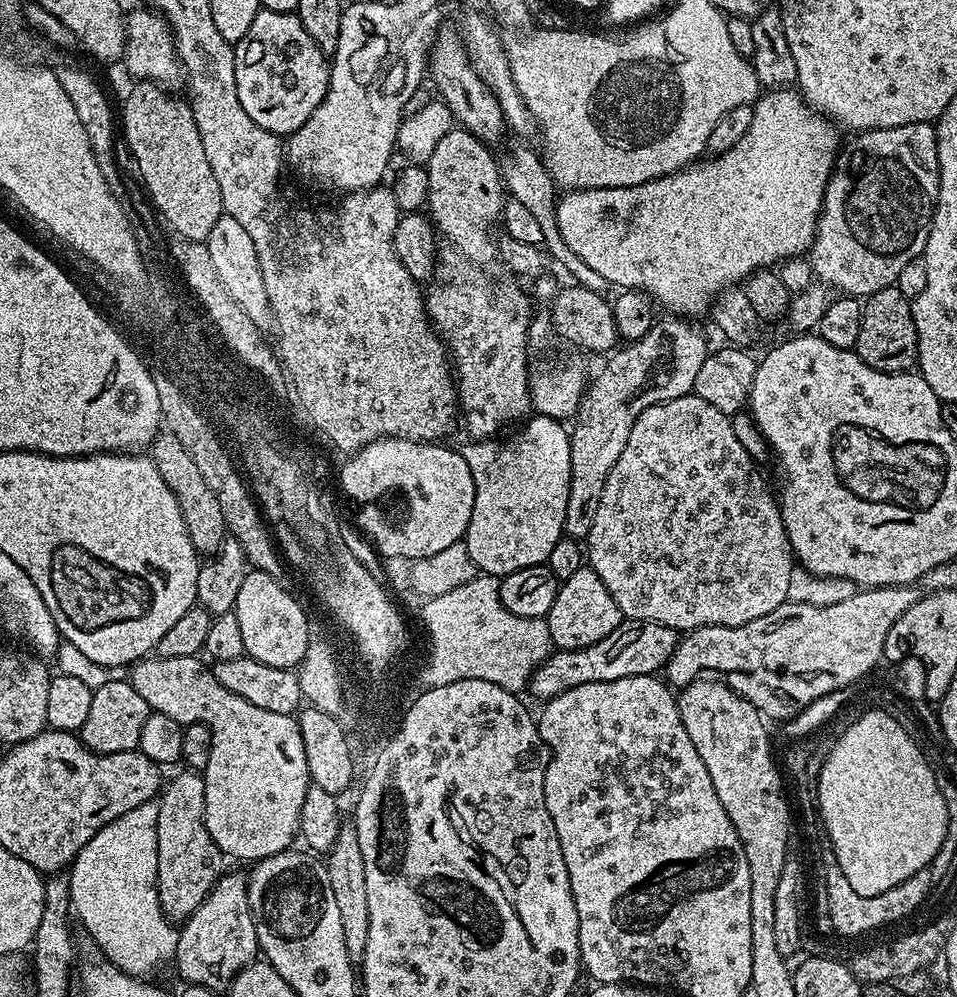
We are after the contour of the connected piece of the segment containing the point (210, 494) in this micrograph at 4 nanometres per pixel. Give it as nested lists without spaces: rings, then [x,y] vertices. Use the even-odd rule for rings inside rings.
[[[161,430],[156,433],[156,437],[153,438],[150,445],[150,455],[158,474],[162,474],[162,482],[166,482],[166,486],[170,486],[174,498],[178,498],[178,506],[182,510],[182,518],[186,522],[186,530],[190,534],[190,542],[196,548],[197,553],[215,553],[226,539],[224,515],[222,514],[222,506],[218,506],[218,498],[214,494],[214,490],[210,490],[210,486],[206,486],[206,478],[202,478],[194,458],[190,458],[190,453],[186,451],[186,446],[182,446],[182,442],[178,442],[178,438],[171,430]]]

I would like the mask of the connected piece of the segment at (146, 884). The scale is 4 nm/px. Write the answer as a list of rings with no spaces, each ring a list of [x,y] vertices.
[[[147,800],[134,810],[126,810],[114,822],[102,826],[70,865],[67,873],[70,898],[75,915],[80,915],[86,931],[92,935],[91,943],[102,953],[103,959],[127,975],[148,978],[164,963],[171,961],[178,950],[180,937],[177,925],[165,916],[158,894],[158,803]]]

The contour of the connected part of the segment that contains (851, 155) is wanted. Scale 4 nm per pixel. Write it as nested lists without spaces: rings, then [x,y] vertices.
[[[914,122],[906,126],[893,128],[869,128],[851,137],[853,140],[841,147],[836,157],[836,167],[828,179],[828,189],[824,191],[824,205],[820,207],[820,220],[816,223],[816,237],[812,239],[810,257],[812,268],[816,271],[815,279],[821,284],[827,284],[833,290],[857,298],[873,296],[878,290],[895,285],[898,274],[909,262],[921,259],[926,246],[926,238],[932,225],[932,211],[936,208],[936,195],[940,189],[940,167],[938,166],[938,142],[935,127],[929,122]]]

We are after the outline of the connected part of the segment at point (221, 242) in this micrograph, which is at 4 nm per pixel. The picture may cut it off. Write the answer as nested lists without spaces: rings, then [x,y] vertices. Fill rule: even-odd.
[[[227,214],[220,216],[218,222],[214,222],[214,230],[210,230],[206,243],[218,273],[218,282],[226,286],[226,291],[256,326],[267,329],[273,323],[270,298],[266,294],[266,282],[262,280],[262,266],[258,266],[258,250],[254,250],[254,241],[242,222]]]

